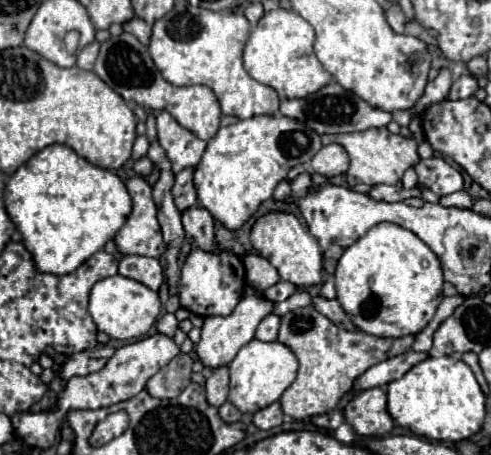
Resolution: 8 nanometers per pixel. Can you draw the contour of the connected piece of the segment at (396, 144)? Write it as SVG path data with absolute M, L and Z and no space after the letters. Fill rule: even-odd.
M387 127L367 129L367 131L361 131L361 133L325 135L323 143L339 143L347 149L347 153L351 157L351 165L349 165L349 171L347 171L347 183L349 185L357 185L357 183L395 185L403 177L403 173L409 167L413 167L415 161L419 161L417 141L411 139L411 137L403 137L403 135L393 135L393 133L389 133Z

